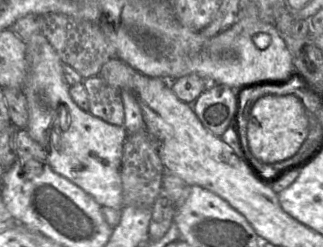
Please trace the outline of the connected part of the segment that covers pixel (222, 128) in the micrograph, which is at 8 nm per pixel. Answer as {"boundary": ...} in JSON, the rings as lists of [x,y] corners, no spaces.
{"boundary":[[[209,83],[192,104],[203,126],[218,137],[233,126],[238,106],[236,90],[227,85]]]}

